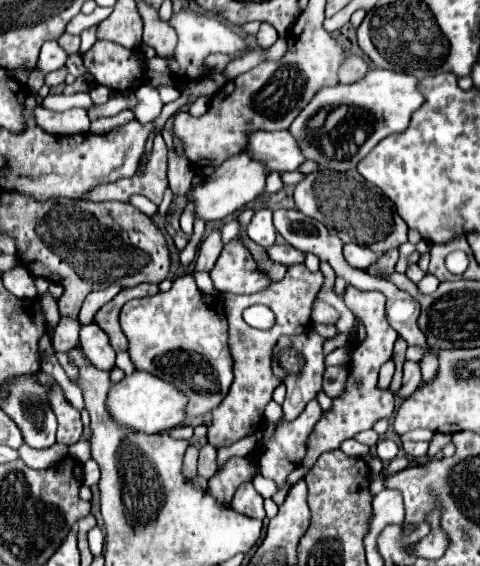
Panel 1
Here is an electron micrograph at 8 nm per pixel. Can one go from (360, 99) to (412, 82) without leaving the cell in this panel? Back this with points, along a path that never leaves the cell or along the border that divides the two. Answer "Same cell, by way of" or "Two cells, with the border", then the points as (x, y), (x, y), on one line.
Same cell, by way of (375, 96)

